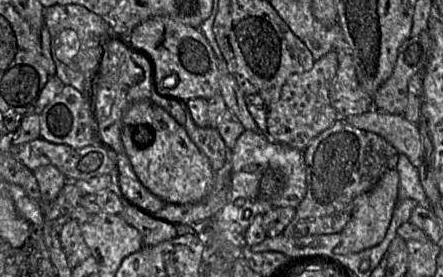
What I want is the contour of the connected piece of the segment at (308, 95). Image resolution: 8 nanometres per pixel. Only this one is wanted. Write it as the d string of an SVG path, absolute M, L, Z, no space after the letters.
M330 51L315 62L312 69L291 75L282 87L279 99L266 106L265 135L273 141L303 151L320 133L340 117L331 104L331 84L339 66L339 54Z

